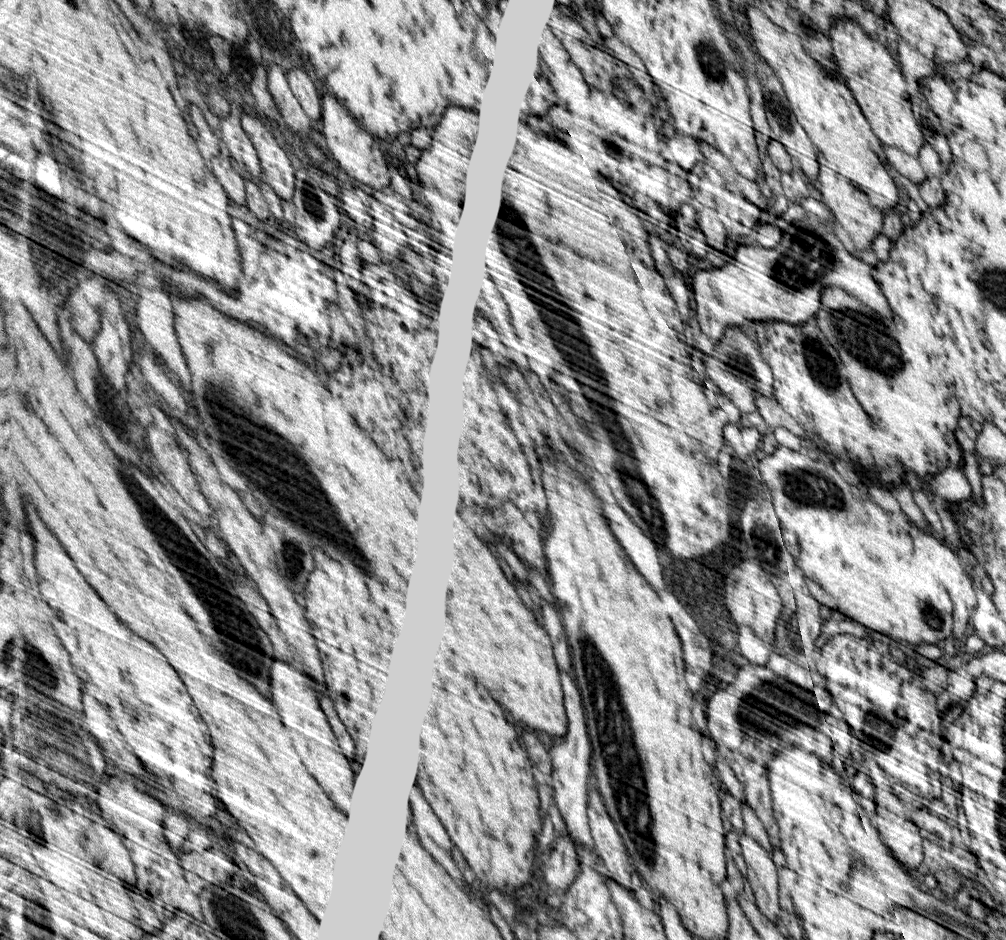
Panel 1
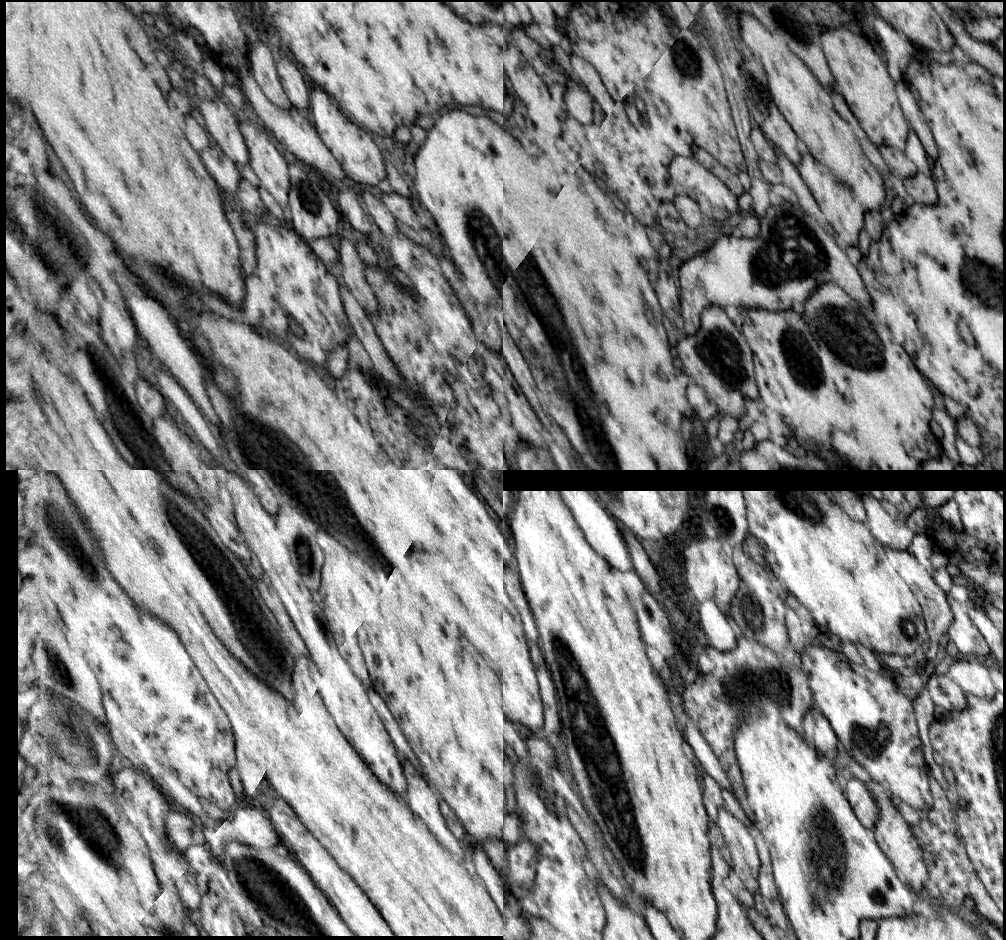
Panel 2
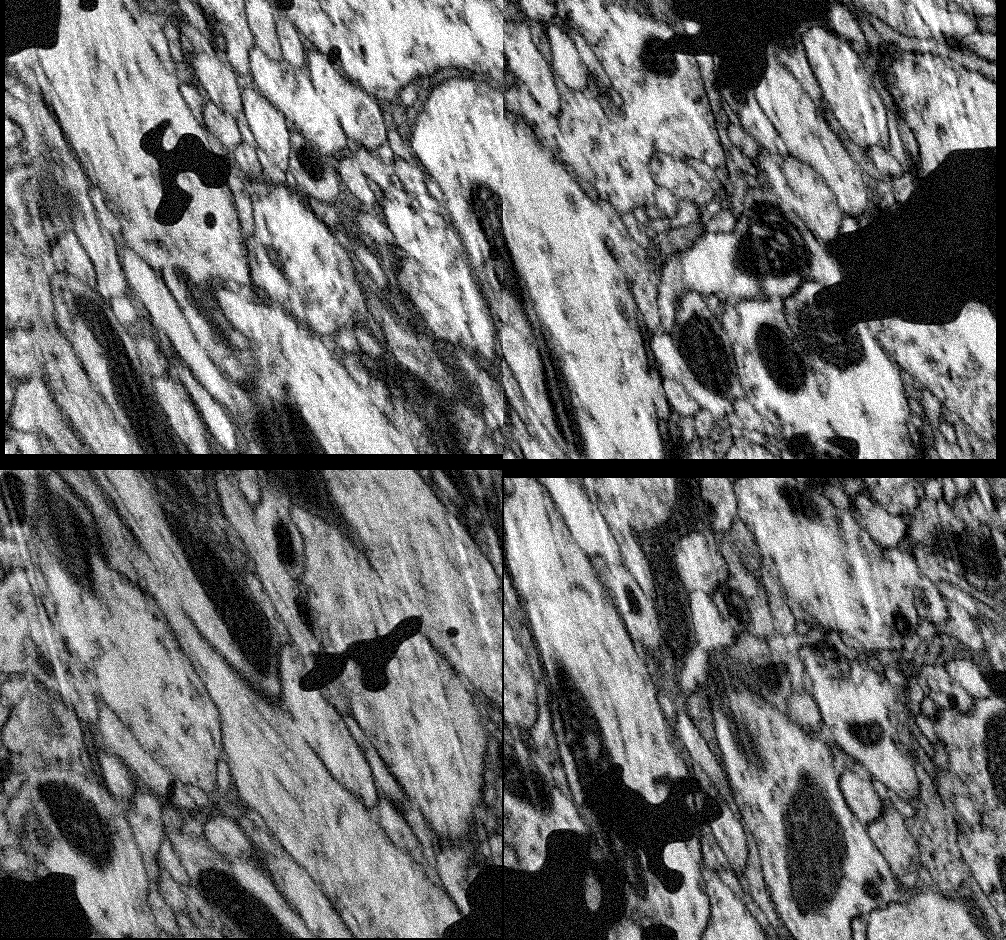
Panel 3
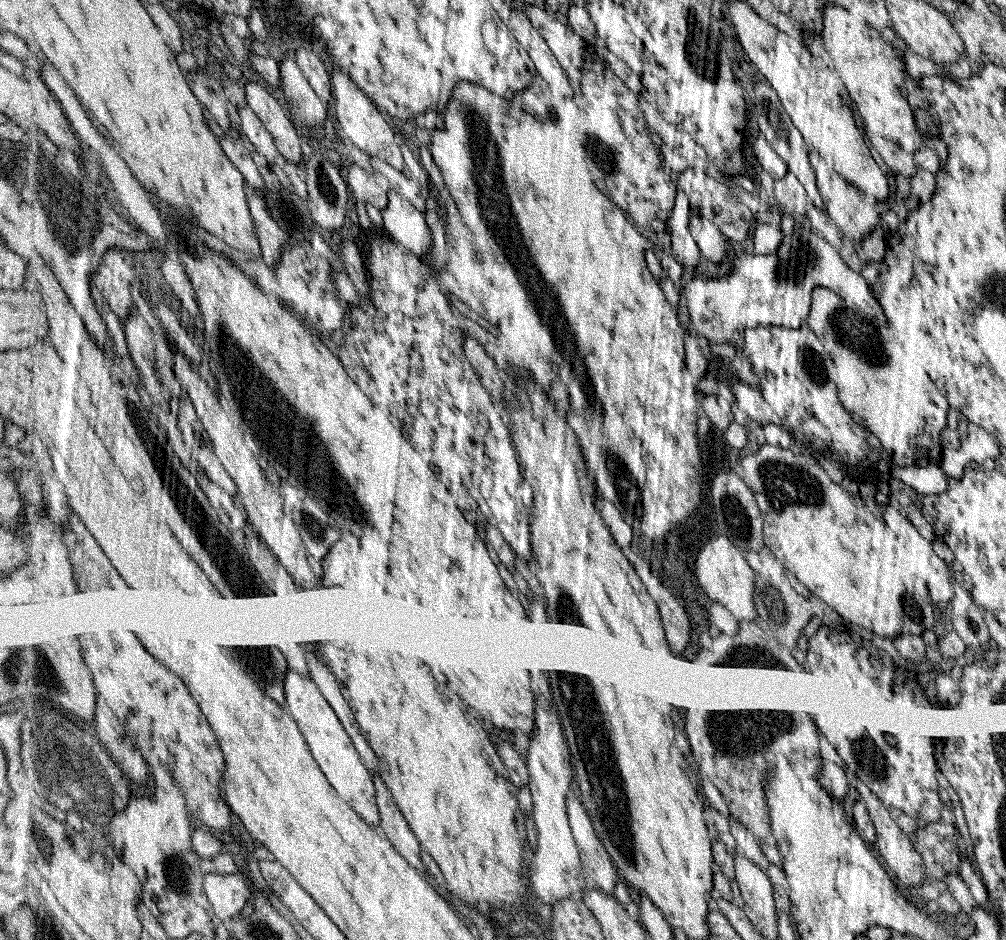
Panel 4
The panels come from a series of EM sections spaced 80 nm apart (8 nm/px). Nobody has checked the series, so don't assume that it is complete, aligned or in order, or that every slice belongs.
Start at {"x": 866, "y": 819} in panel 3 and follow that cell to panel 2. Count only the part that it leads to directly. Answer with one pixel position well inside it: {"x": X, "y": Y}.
{"x": 859, "y": 798}

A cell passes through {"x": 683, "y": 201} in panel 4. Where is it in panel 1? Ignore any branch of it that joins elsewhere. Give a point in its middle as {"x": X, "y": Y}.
{"x": 690, "y": 237}

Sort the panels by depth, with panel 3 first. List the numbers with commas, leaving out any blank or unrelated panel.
3, 2, 1, 4

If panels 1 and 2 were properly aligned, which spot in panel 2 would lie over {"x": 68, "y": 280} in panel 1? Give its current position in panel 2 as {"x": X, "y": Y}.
{"x": 78, "y": 283}

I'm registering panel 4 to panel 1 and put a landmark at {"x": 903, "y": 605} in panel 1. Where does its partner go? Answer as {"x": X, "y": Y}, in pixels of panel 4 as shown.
{"x": 879, "y": 592}

